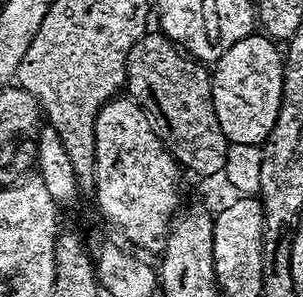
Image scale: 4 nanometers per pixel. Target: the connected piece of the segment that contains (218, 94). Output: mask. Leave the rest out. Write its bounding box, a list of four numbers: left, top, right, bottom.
[210,32,284,147]

